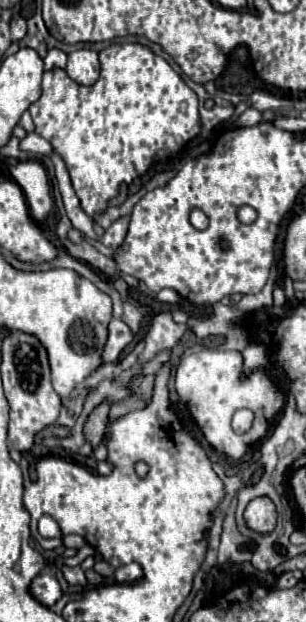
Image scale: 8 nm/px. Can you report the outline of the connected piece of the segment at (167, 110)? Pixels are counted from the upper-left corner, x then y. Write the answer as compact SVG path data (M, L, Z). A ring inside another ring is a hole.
M113 43L99 51L101 75L93 85L79 85L67 77L65 69L43 73L43 95L29 107L35 133L47 139L69 171L71 185L79 197L81 209L95 217L107 209L109 199L119 195L121 185L131 185L149 171L155 161L175 157L201 131L199 101L195 91L179 77L171 65L141 43Z

